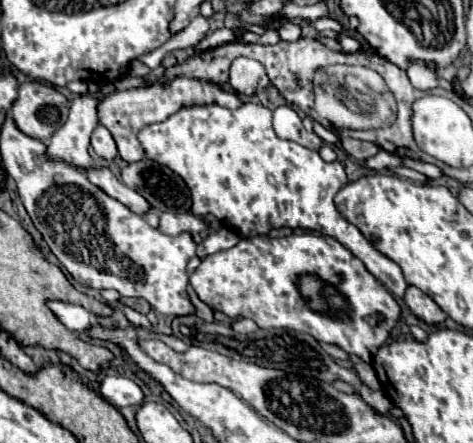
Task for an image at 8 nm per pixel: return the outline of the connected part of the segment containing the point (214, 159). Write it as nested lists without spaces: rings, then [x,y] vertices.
[[[217,103],[189,105],[161,123],[143,127],[137,139],[147,159],[163,163],[183,177],[191,191],[193,215],[205,217],[211,213],[241,237],[267,235],[279,227],[319,231],[337,239],[361,259],[367,271],[395,297],[405,295],[405,287],[409,285],[403,279],[401,267],[381,255],[333,203],[335,193],[347,185],[343,165],[339,161],[327,163],[317,151],[279,139],[267,107],[259,103],[243,103],[239,109],[227,109]]]

